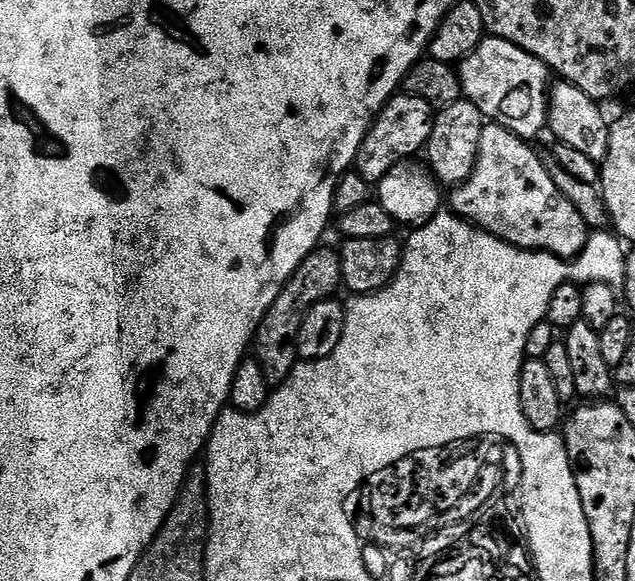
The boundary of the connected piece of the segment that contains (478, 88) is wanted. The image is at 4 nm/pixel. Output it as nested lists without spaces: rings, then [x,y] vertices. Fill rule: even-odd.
[[[486,35],[480,46],[461,61],[459,75],[464,99],[479,106],[488,123],[503,126],[526,142],[533,142],[541,131],[546,131],[551,73],[542,60],[527,54],[527,50],[498,36]]]

